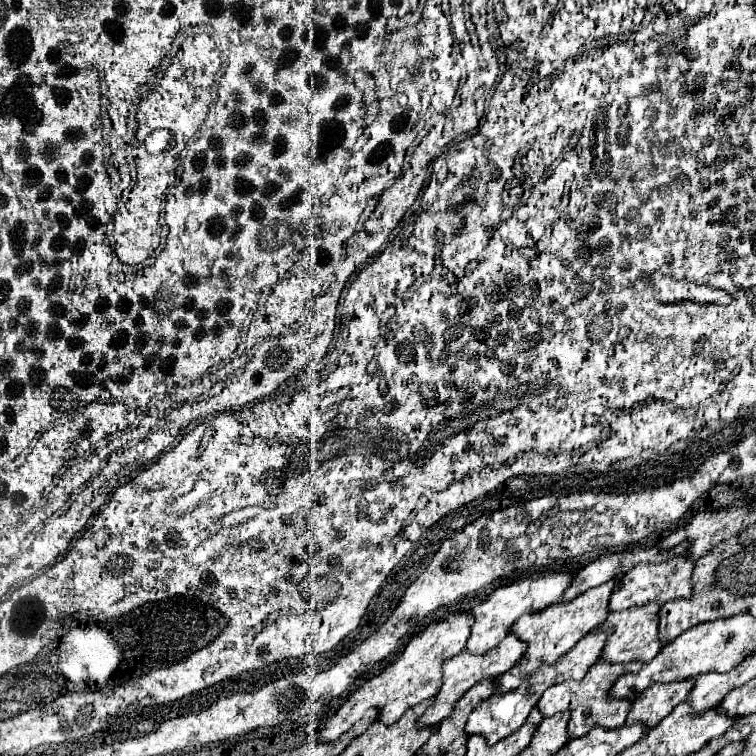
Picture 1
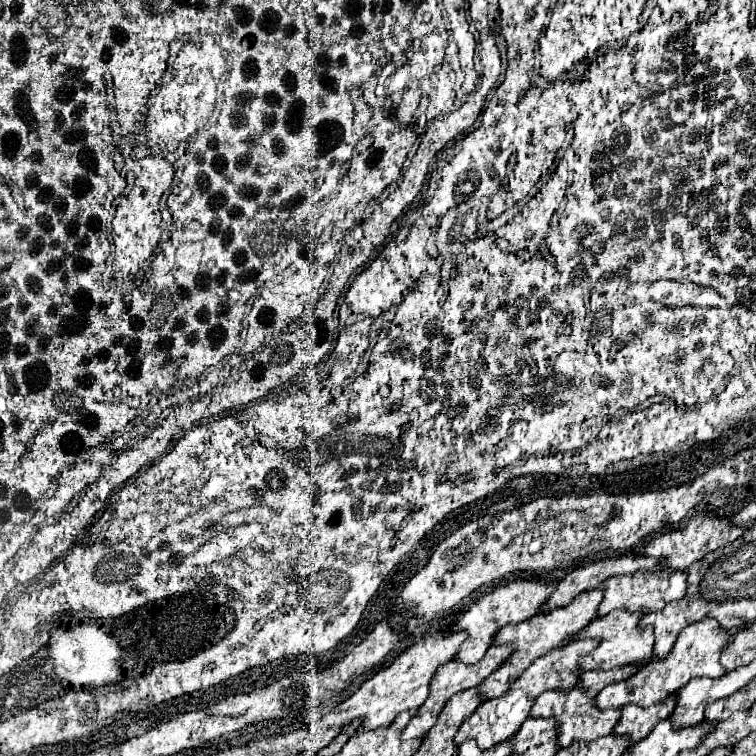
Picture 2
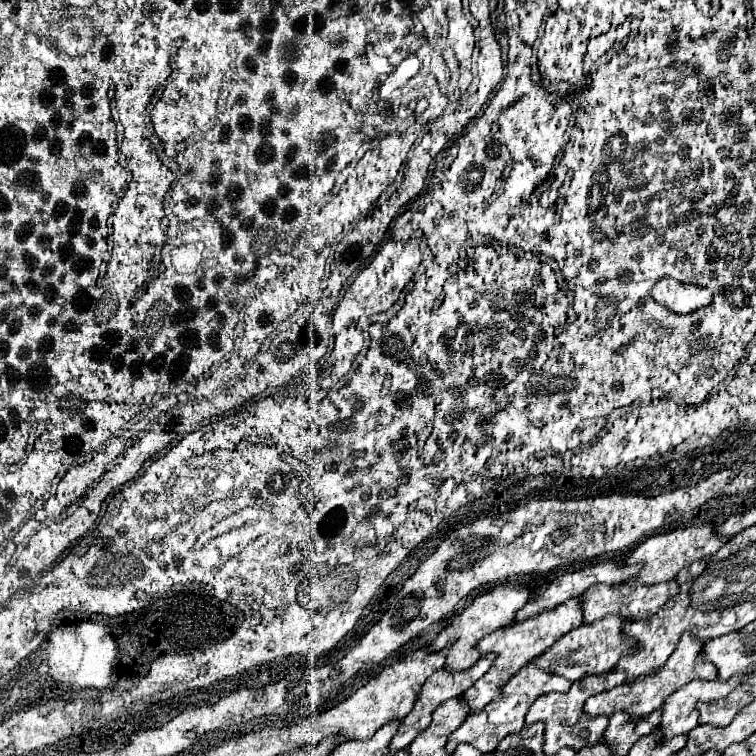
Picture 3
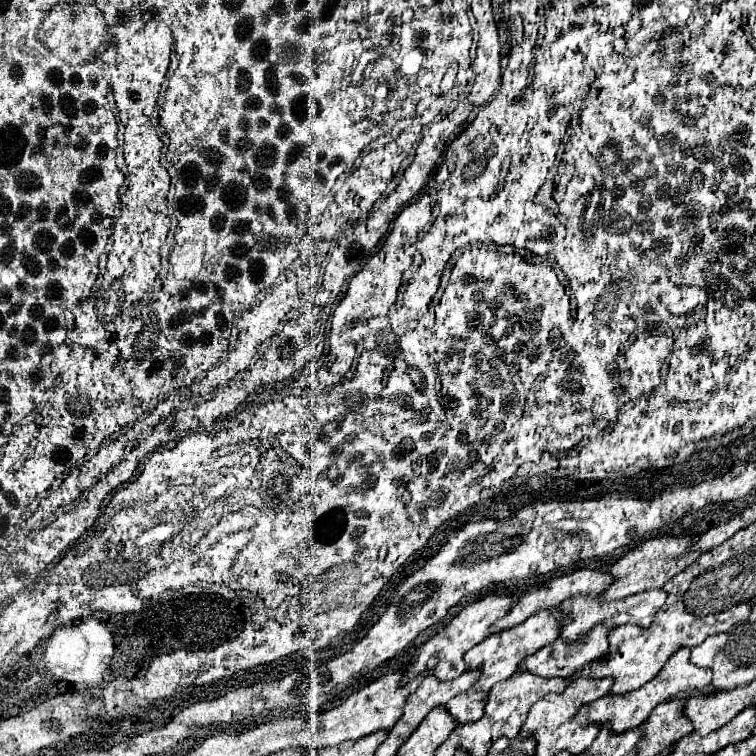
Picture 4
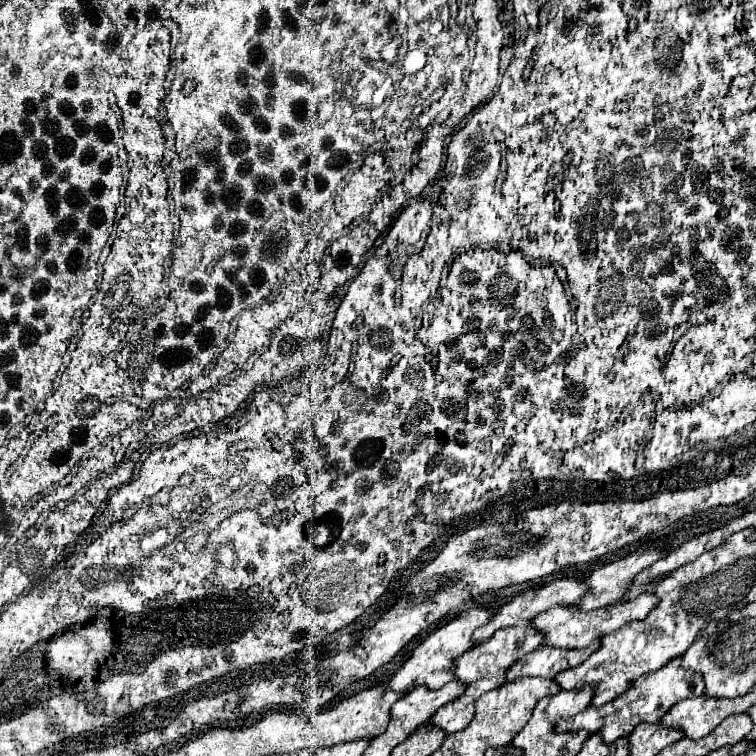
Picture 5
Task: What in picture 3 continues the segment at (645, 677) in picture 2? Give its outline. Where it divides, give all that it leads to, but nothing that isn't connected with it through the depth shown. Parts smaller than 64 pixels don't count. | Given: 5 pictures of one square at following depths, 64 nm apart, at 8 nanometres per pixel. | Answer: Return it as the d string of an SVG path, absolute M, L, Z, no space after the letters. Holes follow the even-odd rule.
M682 636L680 642L678 642L678 648L672 652L668 664L664 668L660 668L660 672L656 676L652 676L652 680L644 680L644 684L628 684L628 688L616 686L610 692L596 694L596 696L588 698L586 704L584 704L584 714L590 716L590 718L592 716L600 716L600 714L610 716L612 712L618 712L624 706L628 706L628 708L624 708L624 712L630 714L632 722L644 720L648 714L652 714L656 708L660 708L660 704L672 692L676 692L684 684L688 684L692 680L714 680L716 678L716 666L714 664L708 664L708 662L702 662L698 658L700 648L702 648L702 642L700 640L692 640L692 636Z

